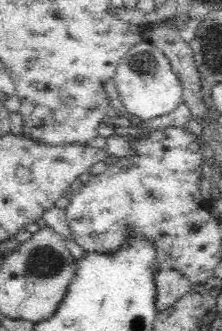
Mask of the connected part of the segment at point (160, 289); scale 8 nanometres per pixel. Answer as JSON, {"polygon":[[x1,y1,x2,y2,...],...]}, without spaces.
{"polygon":[[161,270,154,274,156,311,163,312,191,290,192,284,177,270]]}

